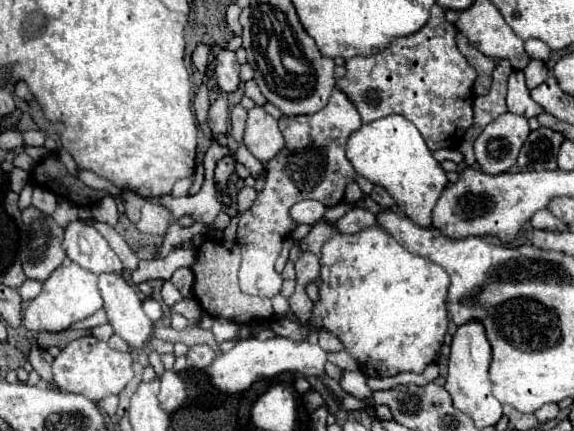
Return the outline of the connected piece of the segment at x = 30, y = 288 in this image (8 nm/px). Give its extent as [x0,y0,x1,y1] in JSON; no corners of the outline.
[19,279,41,301]

